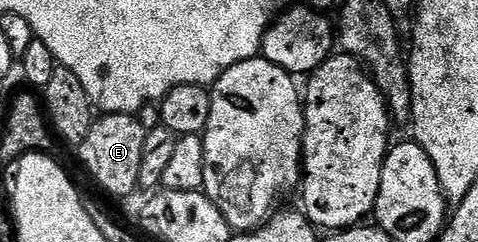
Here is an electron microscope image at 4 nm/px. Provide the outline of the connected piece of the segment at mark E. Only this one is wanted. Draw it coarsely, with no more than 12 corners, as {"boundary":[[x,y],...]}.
{"boundary":[[103,114],[77,152],[111,196],[139,188],[147,132]]}

